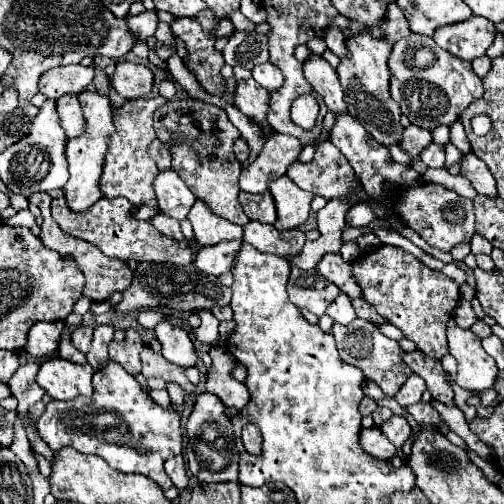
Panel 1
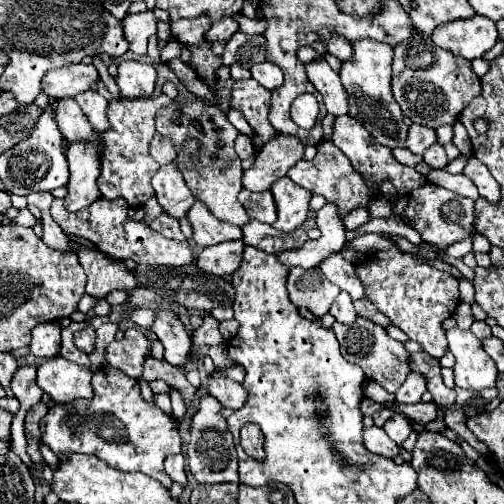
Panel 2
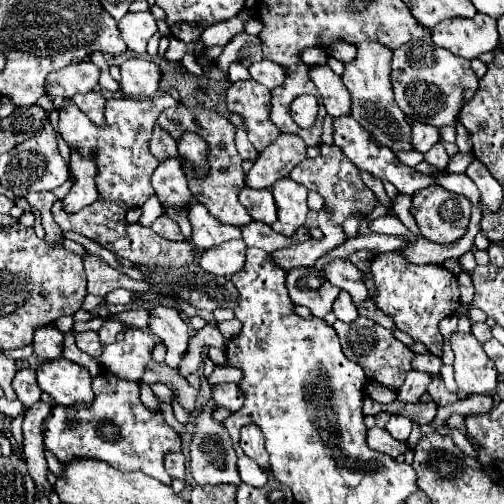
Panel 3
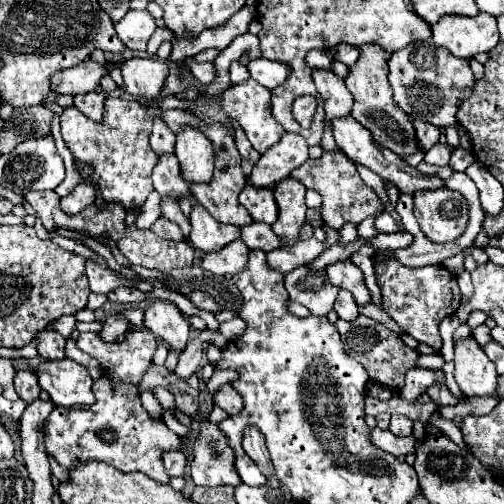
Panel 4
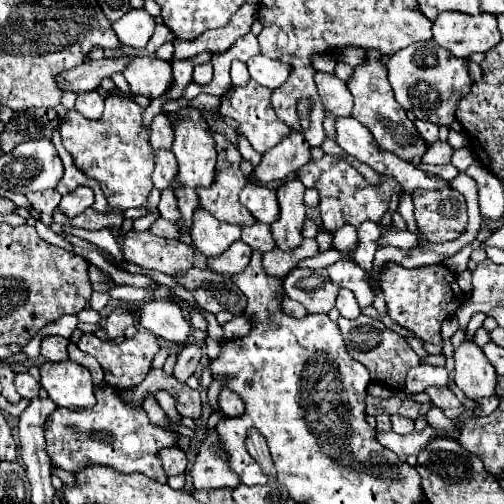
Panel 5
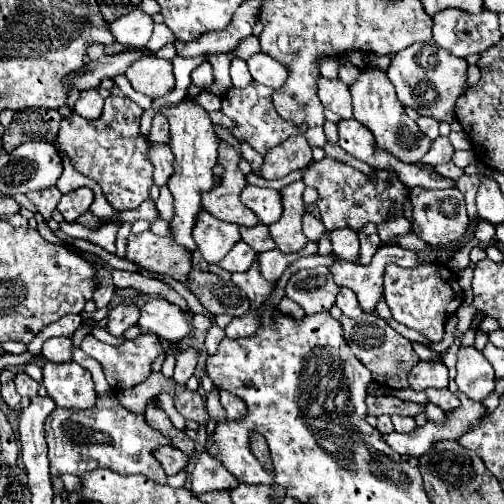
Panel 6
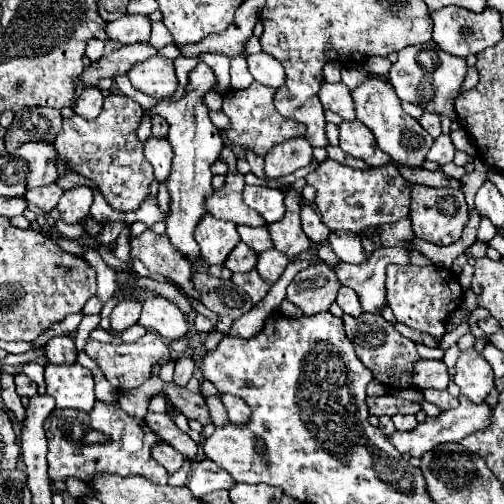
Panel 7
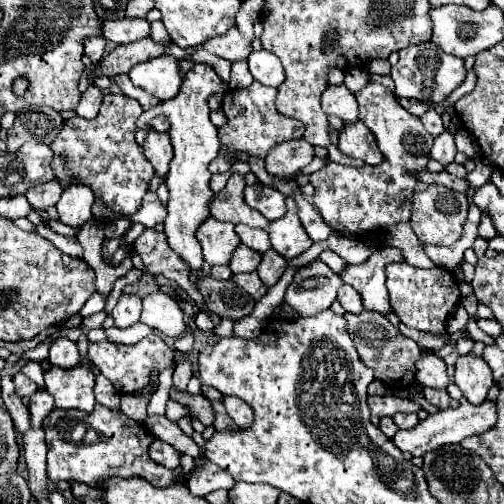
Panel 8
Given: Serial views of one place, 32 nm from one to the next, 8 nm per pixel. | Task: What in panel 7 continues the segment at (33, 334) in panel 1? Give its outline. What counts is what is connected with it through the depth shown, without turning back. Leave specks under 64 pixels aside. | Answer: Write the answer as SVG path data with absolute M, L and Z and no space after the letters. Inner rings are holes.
M56 336L46 342L46 360L52 364L58 364L58 366L74 364L76 356L78 356L78 350L68 336Z

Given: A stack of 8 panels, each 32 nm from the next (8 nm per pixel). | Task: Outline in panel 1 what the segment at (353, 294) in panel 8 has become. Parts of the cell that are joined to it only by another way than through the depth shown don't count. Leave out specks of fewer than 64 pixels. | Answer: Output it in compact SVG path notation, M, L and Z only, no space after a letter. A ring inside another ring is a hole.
M340 292L340 296L332 302L332 306L326 310L326 314L338 324L350 324L356 318L356 312L352 308L350 296L344 294L344 292Z

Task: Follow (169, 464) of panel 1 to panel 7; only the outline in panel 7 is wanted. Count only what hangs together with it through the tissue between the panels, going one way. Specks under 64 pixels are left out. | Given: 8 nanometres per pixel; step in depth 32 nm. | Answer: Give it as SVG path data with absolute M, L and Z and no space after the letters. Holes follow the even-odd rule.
M166 442L154 444L154 448L152 448L152 458L154 458L156 462L160 462L170 474L174 474L174 472L182 466L182 462L184 462L184 456L182 456L178 450L174 450L170 444L166 444Z

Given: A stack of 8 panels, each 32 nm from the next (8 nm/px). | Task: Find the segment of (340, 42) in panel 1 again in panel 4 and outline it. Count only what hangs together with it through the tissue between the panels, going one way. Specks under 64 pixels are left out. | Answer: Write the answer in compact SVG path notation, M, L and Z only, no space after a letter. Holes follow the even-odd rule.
M340 44L340 46L336 46L332 50L332 56L334 56L334 60L340 60L340 62L350 66L350 64L354 64L360 58L360 48L348 46L348 44Z

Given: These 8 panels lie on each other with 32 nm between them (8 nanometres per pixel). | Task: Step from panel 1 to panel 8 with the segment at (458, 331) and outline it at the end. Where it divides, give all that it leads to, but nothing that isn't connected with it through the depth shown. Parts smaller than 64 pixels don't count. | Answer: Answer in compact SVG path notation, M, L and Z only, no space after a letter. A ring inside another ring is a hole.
M470 352L456 360L454 384L462 390L464 398L468 398L472 404L482 404L494 380L488 364Z

